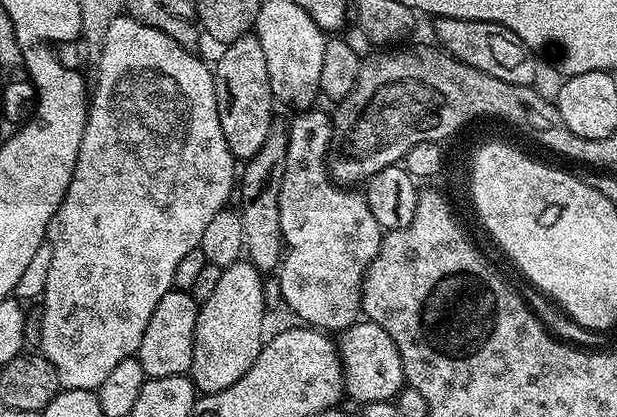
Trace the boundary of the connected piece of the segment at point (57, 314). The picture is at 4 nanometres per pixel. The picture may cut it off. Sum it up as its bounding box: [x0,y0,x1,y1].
[38,16,238,392]

